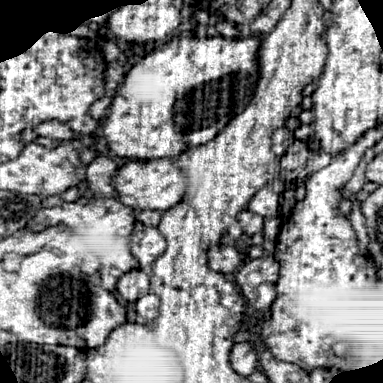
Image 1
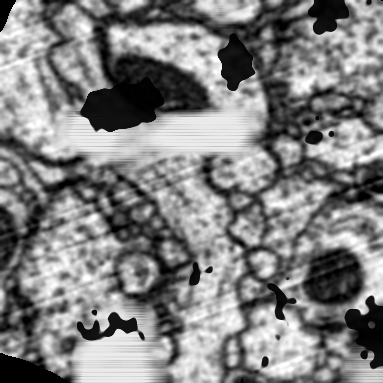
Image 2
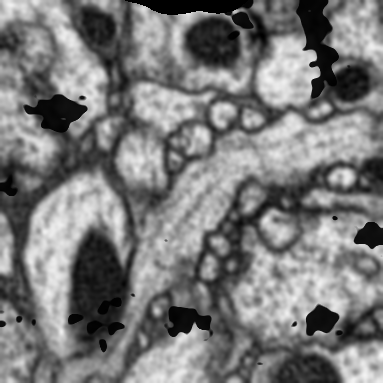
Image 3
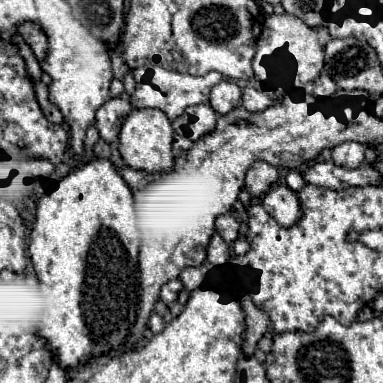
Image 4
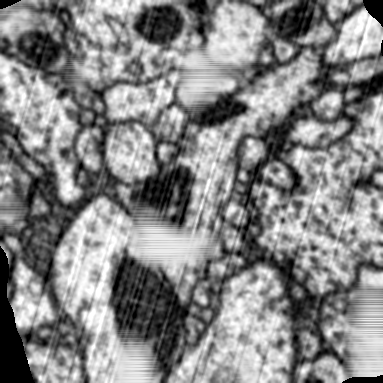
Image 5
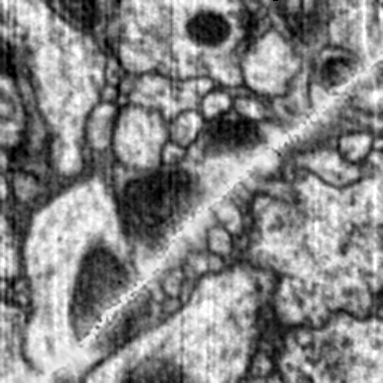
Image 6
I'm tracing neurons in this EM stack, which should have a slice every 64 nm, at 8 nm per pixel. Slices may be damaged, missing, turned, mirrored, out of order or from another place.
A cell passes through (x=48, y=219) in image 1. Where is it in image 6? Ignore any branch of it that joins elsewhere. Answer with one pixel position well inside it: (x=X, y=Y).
(x=171, y=98)

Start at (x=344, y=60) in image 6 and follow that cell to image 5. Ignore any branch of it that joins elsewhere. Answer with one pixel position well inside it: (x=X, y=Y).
(x=299, y=20)

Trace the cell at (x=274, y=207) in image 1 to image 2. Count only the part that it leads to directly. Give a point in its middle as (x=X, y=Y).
(x=123, y=196)

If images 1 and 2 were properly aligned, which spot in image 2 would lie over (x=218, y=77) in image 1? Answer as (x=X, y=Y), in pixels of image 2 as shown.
(x=159, y=68)

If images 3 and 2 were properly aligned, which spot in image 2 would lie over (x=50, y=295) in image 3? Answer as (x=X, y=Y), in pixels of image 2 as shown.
(x=158, y=35)

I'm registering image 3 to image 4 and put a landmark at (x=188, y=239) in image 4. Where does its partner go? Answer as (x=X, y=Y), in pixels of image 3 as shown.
(x=178, y=255)

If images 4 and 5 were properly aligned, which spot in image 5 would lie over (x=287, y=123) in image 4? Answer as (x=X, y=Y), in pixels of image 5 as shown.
(x=260, y=96)

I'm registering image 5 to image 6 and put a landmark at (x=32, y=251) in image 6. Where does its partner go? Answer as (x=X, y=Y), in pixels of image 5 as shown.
(x=64, y=290)

